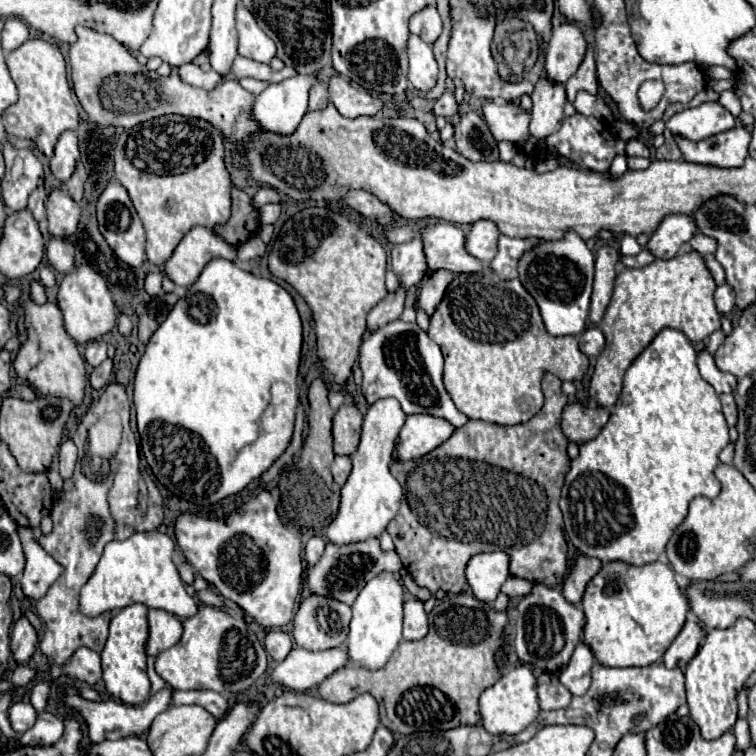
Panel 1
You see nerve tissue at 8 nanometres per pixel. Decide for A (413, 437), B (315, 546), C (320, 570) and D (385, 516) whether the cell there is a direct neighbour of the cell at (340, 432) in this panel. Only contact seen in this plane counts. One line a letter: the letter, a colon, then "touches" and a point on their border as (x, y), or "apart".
A: apart
B: apart
C: apart
D: touches (360, 436)

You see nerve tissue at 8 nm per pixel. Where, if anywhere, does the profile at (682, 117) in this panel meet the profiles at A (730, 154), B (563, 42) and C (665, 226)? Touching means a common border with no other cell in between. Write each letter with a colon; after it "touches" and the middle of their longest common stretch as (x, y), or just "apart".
A: touches (706, 137)
B: apart
C: apart

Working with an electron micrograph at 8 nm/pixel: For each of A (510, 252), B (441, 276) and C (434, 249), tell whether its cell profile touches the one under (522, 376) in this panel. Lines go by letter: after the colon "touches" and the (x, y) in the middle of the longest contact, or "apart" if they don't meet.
A: touches (501, 278)
B: touches (443, 295)
C: touches (472, 272)

